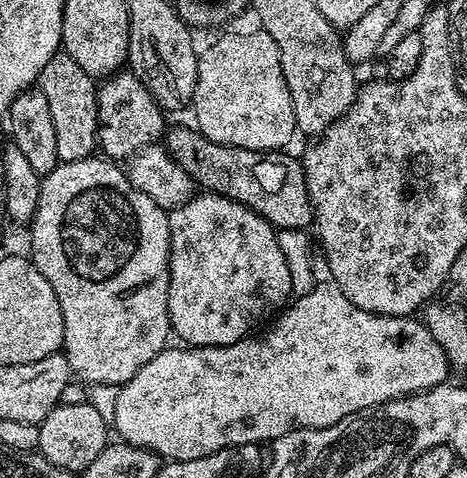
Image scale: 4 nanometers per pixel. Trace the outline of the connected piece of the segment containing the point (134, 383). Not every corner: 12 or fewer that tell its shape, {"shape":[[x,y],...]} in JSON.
{"shape":[[331,280],[264,332],[165,348],[115,433],[168,462],[449,381],[419,317]]}

